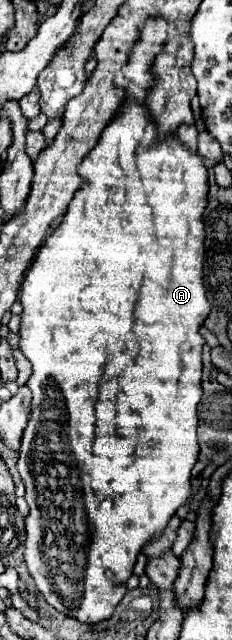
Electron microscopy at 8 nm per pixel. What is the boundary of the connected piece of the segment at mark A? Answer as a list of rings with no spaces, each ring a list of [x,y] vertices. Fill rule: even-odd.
[[[157,16],[147,20],[139,28],[139,38],[131,48],[129,60],[121,68],[121,74],[115,76],[115,86],[125,90],[125,100],[105,130],[99,136],[99,144],[83,158],[79,174],[85,180],[85,186],[73,196],[63,222],[45,238],[45,244],[39,248],[21,288],[21,332],[19,348],[33,366],[33,374],[27,380],[29,390],[33,392],[29,424],[25,428],[21,450],[19,450],[19,474],[25,482],[25,500],[29,504],[29,516],[25,520],[25,562],[35,578],[39,594],[51,604],[57,612],[75,618],[81,624],[99,624],[109,620],[115,612],[115,606],[123,600],[127,580],[133,574],[135,558],[153,536],[157,536],[175,514],[179,506],[191,494],[191,470],[199,460],[197,444],[197,404],[201,400],[201,350],[205,338],[199,334],[211,306],[205,296],[203,286],[203,262],[205,262],[205,222],[203,212],[207,208],[209,196],[209,170],[203,164],[203,158],[191,152],[175,134],[159,138],[157,124],[145,108],[145,96],[153,88],[153,74],[149,72],[155,56],[163,50],[167,40],[167,20]]]

